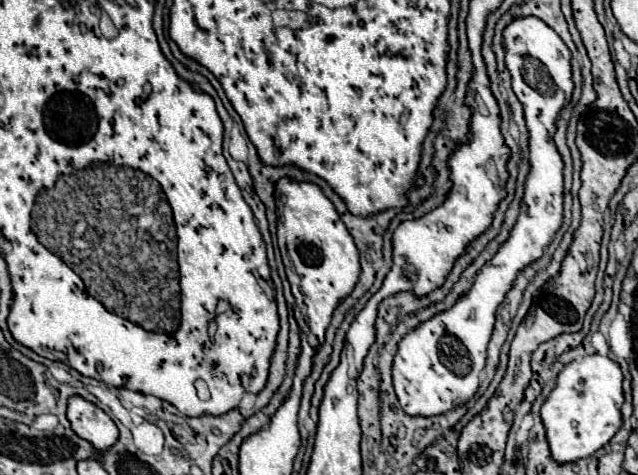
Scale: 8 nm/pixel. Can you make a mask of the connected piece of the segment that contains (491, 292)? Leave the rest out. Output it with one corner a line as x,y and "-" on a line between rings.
515,17
505,29
503,29
503,47
505,47
505,65
511,73
511,85
513,93
517,95
519,103
523,105
525,125
529,131
529,175
525,179
525,193
523,201
519,205
519,217
507,237
505,243
497,249
495,257
489,259
475,275
473,285
453,303
451,309
433,315
427,321
421,321
411,333
407,333
399,345
397,355
393,359
393,387
397,393
397,399
407,415
441,415
449,409
455,409
457,405
467,403
477,387
479,387
479,373
485,367
485,353
487,343
493,331
495,323
495,309
503,301
505,293
511,289
513,279
517,271
539,259
545,251
545,247
551,243
553,235
561,227
563,221
563,161
561,155
555,149
553,143
553,131
555,131
555,119
557,113
563,109
563,105
571,99
573,81
571,81
571,53
567,45
563,45
561,37
549,27
539,21
539,17

